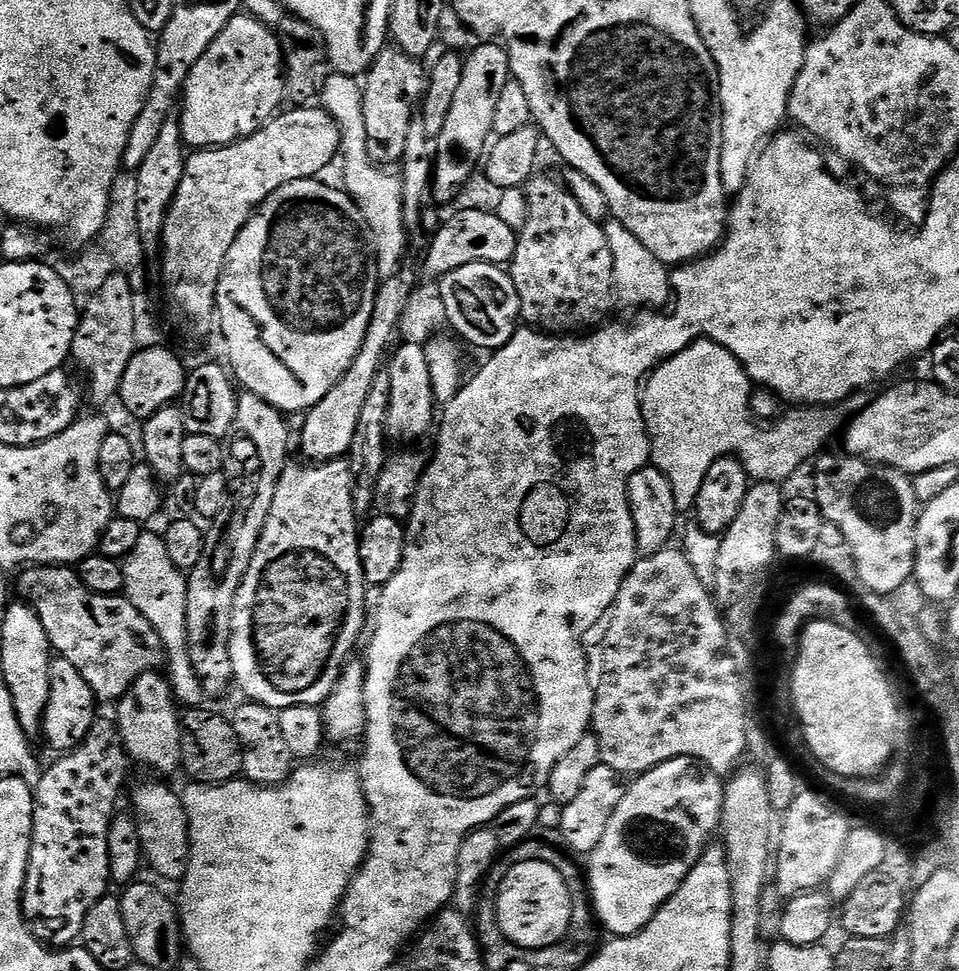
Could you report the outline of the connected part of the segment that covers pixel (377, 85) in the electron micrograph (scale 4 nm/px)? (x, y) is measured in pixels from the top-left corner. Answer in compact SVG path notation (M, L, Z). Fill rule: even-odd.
M386 46L378 54L378 58L368 67L362 80L364 98L362 100L363 117L366 118L366 136L370 158L381 166L395 165L404 156L406 137L410 130L410 122L418 115L424 99L424 92L428 89L428 72L423 68L417 57L406 54L395 46Z

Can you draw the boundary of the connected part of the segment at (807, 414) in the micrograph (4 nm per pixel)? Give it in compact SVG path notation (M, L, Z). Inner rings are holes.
M695 340L689 348L659 364L645 380L642 407L644 424L652 443L651 463L659 472L666 474L672 484L677 513L691 513L695 509L698 490L702 490L706 470L710 470L710 466L714 466L714 462L723 456L734 456L740 460L753 481L785 482L807 460L815 461L827 449L824 447L827 446L828 439L836 431L836 435L841 431L841 409L836 406L800 406L788 410L784 417L781 415L771 422L761 422L752 414L753 391L754 385L738 358L734 358L730 350L718 346L712 340Z

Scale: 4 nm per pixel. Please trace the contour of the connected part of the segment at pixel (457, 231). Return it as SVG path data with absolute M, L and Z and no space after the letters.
M464 208L456 212L436 233L428 244L428 253L424 256L424 268L433 278L439 278L458 270L462 266L471 264L498 264L501 266L511 265L516 253L516 238L518 232L511 224L507 224L496 215L495 211L484 208Z

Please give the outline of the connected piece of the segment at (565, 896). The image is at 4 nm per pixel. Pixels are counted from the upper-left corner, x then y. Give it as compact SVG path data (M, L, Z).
M524 860L514 865L505 874L494 899L496 927L501 937L517 948L555 948L572 928L572 889L569 881L564 881L563 874L544 860Z

